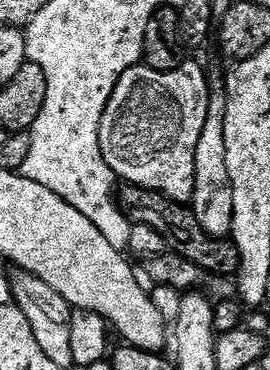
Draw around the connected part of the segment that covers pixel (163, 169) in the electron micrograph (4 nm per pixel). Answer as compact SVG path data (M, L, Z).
M196 62L173 65L170 72L158 72L147 64L122 72L106 104L100 125L102 156L117 179L164 194L173 202L191 203L194 192L194 152L198 152L198 139L202 136L202 128L206 128L209 93L209 75L204 75L203 68Z

